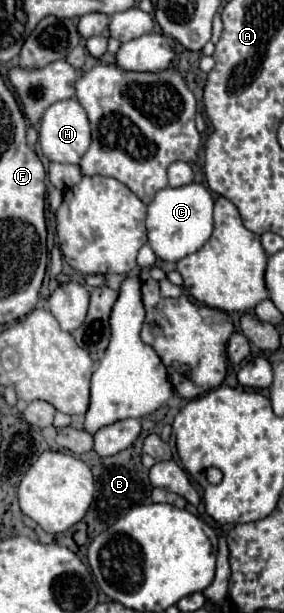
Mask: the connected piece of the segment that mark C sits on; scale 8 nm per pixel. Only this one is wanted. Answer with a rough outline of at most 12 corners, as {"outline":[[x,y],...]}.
{"outline":[[199,183],[157,191],[149,247],[179,261],[213,231],[214,198]]}

